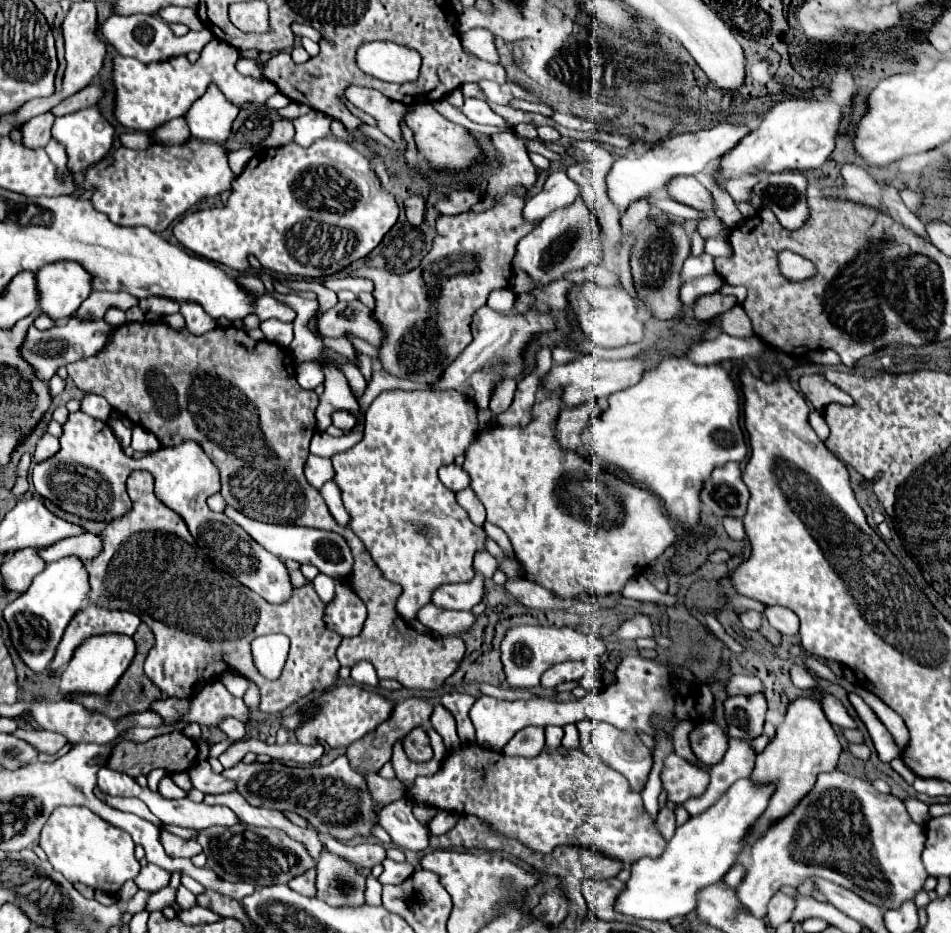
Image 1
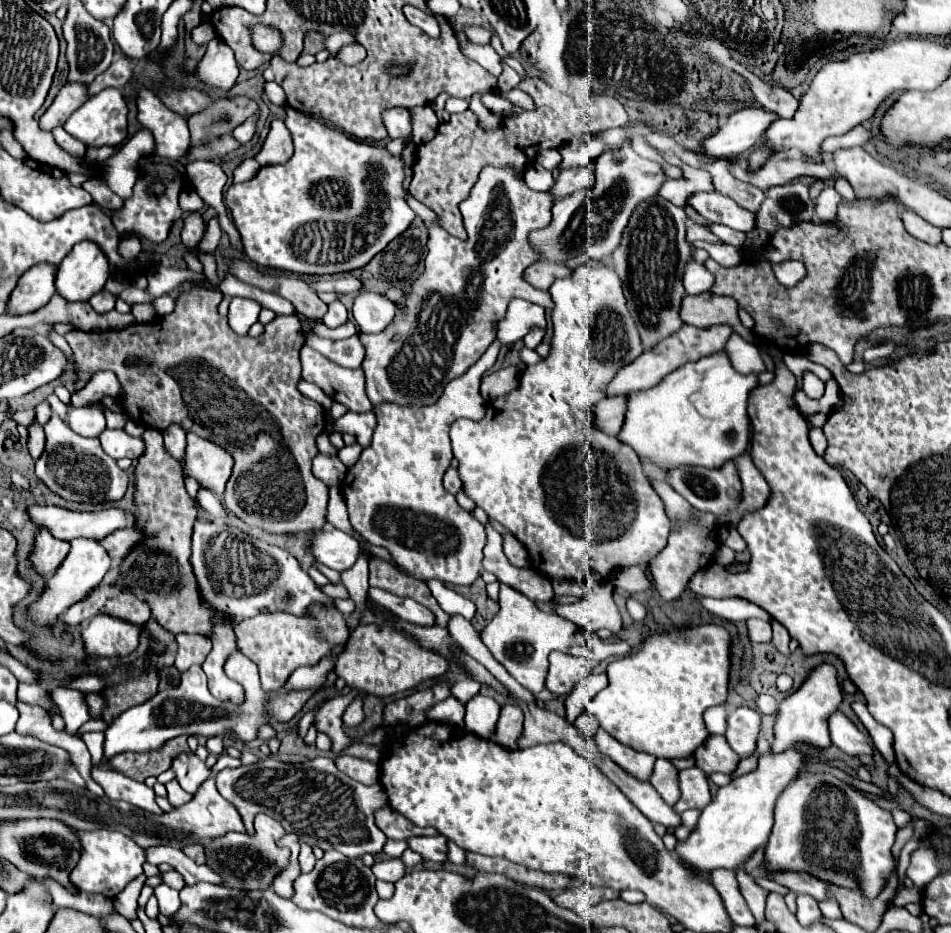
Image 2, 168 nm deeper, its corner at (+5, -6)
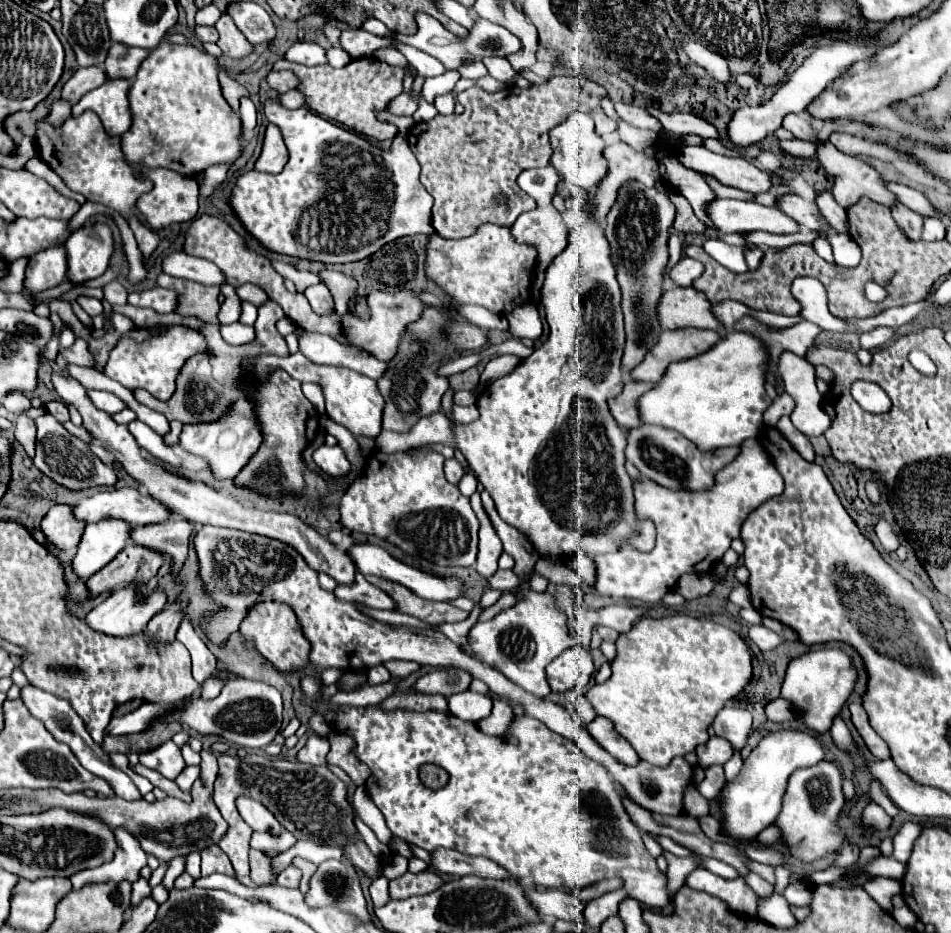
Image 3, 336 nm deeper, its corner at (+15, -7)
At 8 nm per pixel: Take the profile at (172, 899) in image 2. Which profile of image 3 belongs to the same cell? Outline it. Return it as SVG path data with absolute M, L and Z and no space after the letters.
M178 856L169 862L169 867L163 878L163 885L173 889L176 878L185 871L185 856Z

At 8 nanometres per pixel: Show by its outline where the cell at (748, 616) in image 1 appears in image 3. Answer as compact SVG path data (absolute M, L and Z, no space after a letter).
M751 625L749 627L749 637L761 651L771 651L771 649L781 645L781 637L777 633L769 631L763 625Z

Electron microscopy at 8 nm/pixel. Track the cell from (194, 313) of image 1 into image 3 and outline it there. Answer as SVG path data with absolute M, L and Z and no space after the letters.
M153 287L149 291L129 293L127 295L127 303L129 305L137 305L137 307L151 307L157 313L173 313L177 309L179 301L177 301L177 293L175 291Z

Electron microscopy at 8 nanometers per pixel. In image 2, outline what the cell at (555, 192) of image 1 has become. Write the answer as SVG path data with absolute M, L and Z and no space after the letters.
M593 166L561 170L553 188L549 190L549 194L551 194L553 202L557 202L559 198L567 198L569 194L573 194L577 190L591 188L593 182L595 182L595 168Z

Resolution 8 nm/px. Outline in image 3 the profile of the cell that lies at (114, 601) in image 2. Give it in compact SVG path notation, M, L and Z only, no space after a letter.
M127 543L123 551L113 559L113 563L109 563L109 567L103 567L101 571L97 571L97 575L87 579L87 587L93 595L115 591L129 583L137 583L141 587L153 575L157 575L163 559L165 555L149 551L149 547Z

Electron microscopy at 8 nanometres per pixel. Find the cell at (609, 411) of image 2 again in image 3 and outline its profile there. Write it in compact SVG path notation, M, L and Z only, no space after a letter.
M627 379L625 387L623 387L623 393L609 401L609 409L611 409L613 417L615 417L615 421L623 429L631 429L631 427L641 425L639 411L637 411L637 399L649 389L653 389L653 383L641 383L641 381Z

